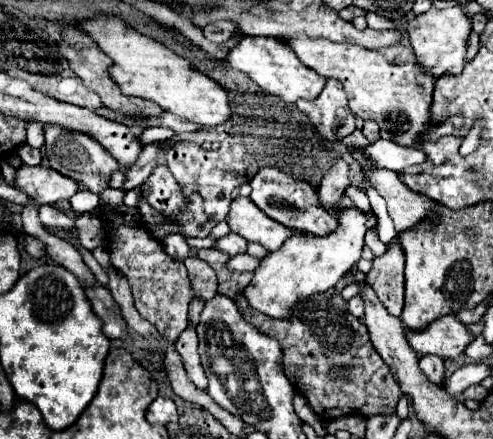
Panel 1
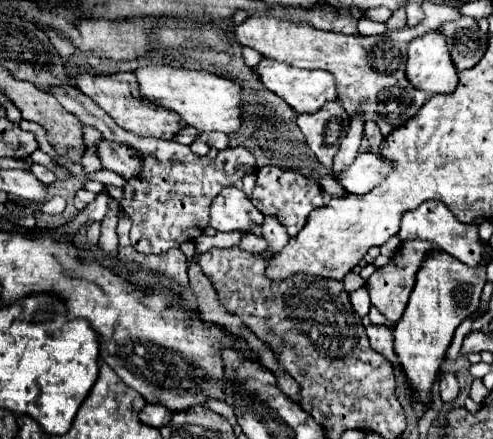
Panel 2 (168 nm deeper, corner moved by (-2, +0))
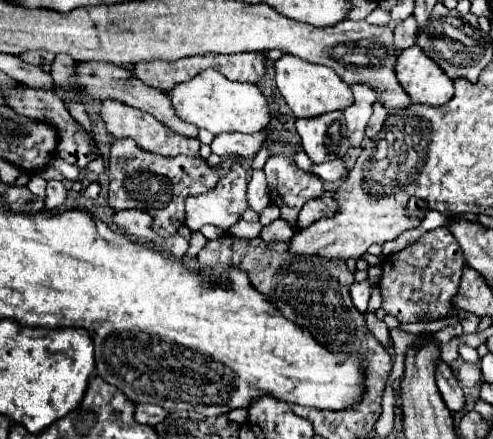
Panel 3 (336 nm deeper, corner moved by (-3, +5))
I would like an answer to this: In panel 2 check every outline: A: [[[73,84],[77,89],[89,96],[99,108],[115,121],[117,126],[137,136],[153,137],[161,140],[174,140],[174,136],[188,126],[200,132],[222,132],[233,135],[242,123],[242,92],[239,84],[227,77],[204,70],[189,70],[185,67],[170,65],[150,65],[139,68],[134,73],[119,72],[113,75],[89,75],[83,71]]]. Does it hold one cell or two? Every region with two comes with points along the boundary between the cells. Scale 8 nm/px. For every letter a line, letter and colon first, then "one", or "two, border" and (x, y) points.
A: two, border (134, 72), (140, 93), (145, 98), (152, 103), (174, 111), (188, 125)

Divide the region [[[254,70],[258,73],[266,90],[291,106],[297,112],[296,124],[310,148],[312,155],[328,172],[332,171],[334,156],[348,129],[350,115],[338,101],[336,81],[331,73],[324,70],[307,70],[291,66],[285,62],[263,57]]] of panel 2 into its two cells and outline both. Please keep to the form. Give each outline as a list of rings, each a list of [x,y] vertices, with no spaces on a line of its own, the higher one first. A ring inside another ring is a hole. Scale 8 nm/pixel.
[[[263,57],[254,70],[258,73],[266,90],[274,92],[276,96],[291,106],[297,115],[310,115],[318,112],[325,103],[338,101],[336,81],[331,73],[324,70],[307,70],[291,66],[285,62]]]
[[[339,101],[325,103],[324,106],[318,110],[318,112],[314,112],[314,114],[297,116],[296,124],[298,131],[304,136],[312,155],[316,156],[316,160],[318,160],[321,166],[324,166],[328,172],[332,171],[334,156],[337,150],[339,150],[340,142],[347,132],[349,117],[350,115],[347,114],[347,111],[343,108],[343,104]]]

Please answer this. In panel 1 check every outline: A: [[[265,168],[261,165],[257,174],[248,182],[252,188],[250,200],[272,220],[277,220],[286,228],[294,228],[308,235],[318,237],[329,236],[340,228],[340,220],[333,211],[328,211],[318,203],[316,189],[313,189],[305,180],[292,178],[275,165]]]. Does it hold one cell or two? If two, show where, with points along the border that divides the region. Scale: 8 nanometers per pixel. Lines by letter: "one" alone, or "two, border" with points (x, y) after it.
A: one

